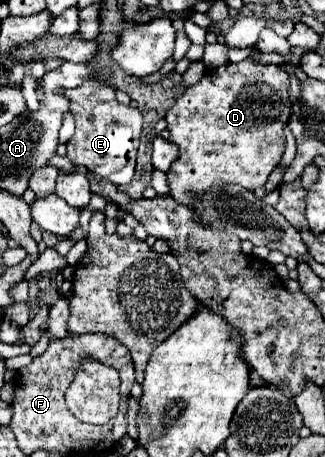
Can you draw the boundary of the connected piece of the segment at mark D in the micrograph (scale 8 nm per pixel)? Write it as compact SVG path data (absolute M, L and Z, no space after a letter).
M250 59L206 69L202 79L168 109L170 141L178 145L178 159L168 171L170 195L192 205L196 193L212 185L236 183L256 189L280 163L286 147L284 125L290 117L290 79L278 65L258 65Z

